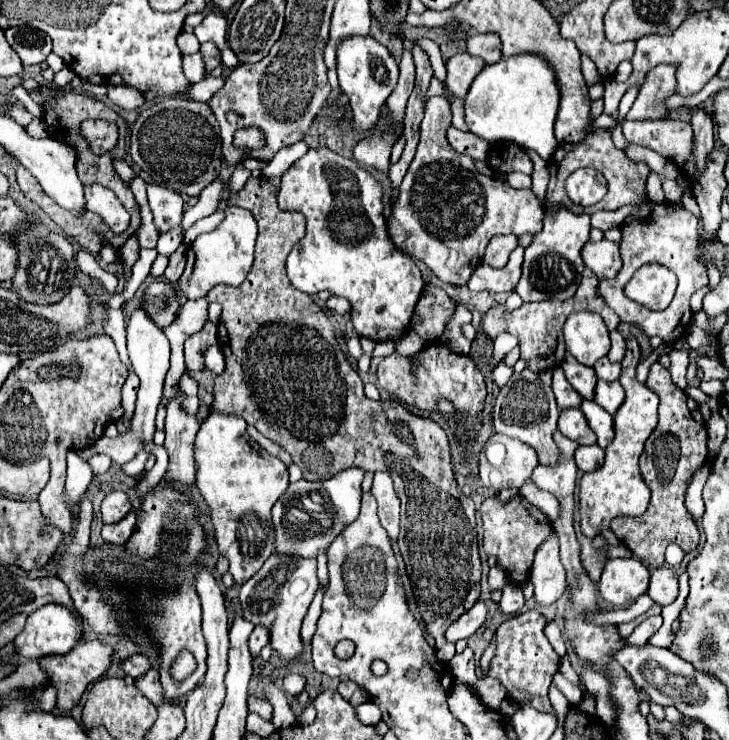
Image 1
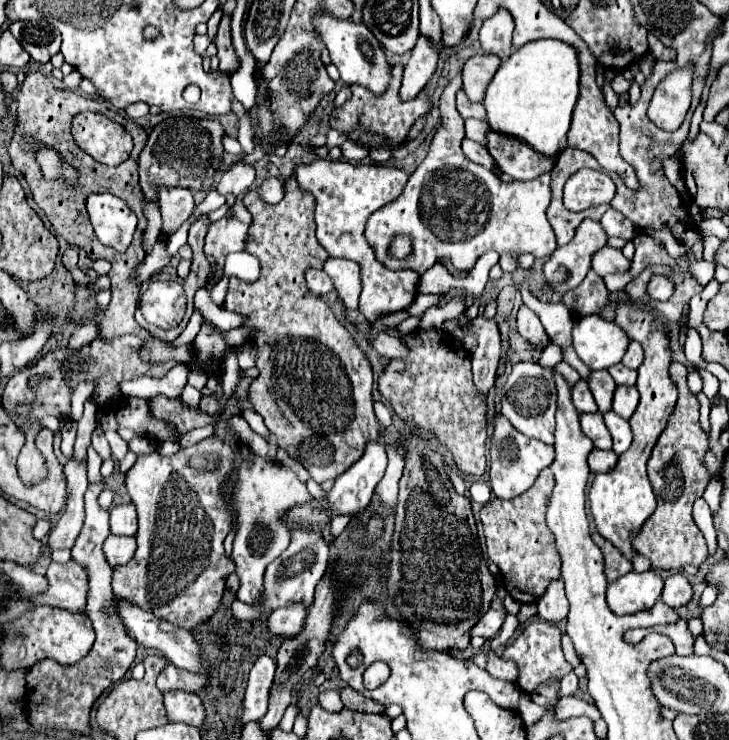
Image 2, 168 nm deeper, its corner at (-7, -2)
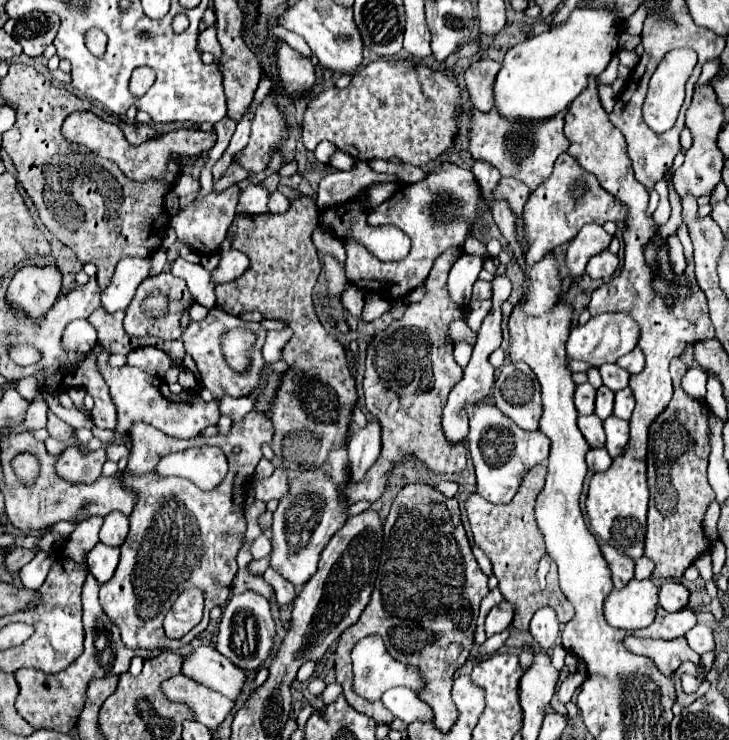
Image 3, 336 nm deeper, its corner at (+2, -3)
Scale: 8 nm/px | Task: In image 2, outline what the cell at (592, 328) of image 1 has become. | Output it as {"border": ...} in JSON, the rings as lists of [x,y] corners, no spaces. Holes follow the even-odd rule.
{"border":[[[588,315],[574,321],[572,339],[578,357],[590,369],[608,369],[620,363],[628,349],[628,337],[624,331],[600,315]]]}

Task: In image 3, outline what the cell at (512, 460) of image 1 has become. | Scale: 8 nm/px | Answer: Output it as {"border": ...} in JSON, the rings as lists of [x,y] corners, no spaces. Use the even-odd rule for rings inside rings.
{"border":[[[465,404],[469,418],[469,454],[475,466],[477,492],[495,504],[511,502],[525,472],[549,456],[549,440],[539,430],[523,430],[495,404]]]}

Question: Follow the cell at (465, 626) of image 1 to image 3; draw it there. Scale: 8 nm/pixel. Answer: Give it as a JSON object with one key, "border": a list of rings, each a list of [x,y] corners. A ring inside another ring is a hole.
{"border":[[[503,600],[495,608],[491,608],[491,612],[487,614],[487,620],[485,620],[485,632],[487,632],[487,636],[503,632],[511,624],[511,620],[515,616],[515,610],[517,610],[515,604],[511,604],[507,600]]]}

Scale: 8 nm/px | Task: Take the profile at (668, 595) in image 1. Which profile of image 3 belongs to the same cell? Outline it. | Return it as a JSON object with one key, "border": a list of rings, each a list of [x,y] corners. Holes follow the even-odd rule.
{"border":[[[665,582],[659,590],[659,606],[667,612],[679,612],[689,604],[689,590],[681,582]]]}

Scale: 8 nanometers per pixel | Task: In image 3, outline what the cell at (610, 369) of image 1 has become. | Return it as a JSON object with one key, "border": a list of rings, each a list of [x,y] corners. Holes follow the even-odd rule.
{"border":[[[603,364],[603,366],[599,366],[599,372],[601,372],[601,378],[603,378],[603,384],[607,388],[611,388],[613,392],[623,390],[629,382],[629,376],[631,376],[627,370],[623,370],[617,364]]]}

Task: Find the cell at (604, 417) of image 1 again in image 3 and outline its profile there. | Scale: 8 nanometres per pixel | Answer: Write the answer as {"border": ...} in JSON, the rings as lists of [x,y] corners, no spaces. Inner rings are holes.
{"border":[[[609,416],[609,418],[603,422],[603,426],[605,426],[605,434],[607,434],[607,444],[605,444],[605,448],[607,448],[609,456],[615,458],[615,456],[619,456],[619,454],[623,452],[623,448],[625,448],[627,442],[629,442],[629,422],[619,420],[619,418],[615,418],[615,416]]]}

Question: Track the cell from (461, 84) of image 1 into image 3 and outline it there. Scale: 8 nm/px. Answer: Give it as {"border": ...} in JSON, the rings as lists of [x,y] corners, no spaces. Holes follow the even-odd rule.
{"border":[[[481,58],[481,60],[473,62],[469,66],[469,70],[465,72],[465,82],[467,82],[471,102],[481,112],[489,112],[495,106],[493,84],[495,84],[495,76],[497,76],[499,68],[501,68],[499,62]]]}

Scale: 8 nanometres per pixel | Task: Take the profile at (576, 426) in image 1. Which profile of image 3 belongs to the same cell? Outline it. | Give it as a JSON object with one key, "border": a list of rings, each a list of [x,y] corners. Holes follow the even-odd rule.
{"border":[[[595,414],[579,416],[579,428],[591,448],[605,446],[605,430],[603,430],[603,422],[599,420],[599,416],[595,416]]]}

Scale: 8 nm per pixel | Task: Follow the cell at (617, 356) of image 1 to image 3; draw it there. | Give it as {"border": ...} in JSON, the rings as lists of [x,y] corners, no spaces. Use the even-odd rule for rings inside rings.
{"border":[[[635,348],[633,352],[629,352],[629,354],[625,354],[623,358],[619,358],[617,364],[619,364],[621,368],[629,370],[631,374],[639,374],[639,372],[643,370],[643,366],[645,366],[645,356],[643,356],[643,352],[641,352],[639,348]]]}

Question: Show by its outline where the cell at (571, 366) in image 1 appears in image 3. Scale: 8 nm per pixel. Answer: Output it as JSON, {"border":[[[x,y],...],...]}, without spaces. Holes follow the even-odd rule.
{"border":[[[601,386],[601,388],[597,390],[595,414],[597,414],[601,420],[605,420],[605,418],[609,418],[609,416],[613,414],[613,398],[615,398],[615,394],[613,394],[607,386]]]}

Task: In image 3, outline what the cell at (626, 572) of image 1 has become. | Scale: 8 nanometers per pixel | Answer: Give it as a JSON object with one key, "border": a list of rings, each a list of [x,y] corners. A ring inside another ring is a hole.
{"border":[[[631,580],[625,588],[613,590],[605,600],[605,618],[621,630],[647,628],[655,620],[657,586],[653,580]]]}

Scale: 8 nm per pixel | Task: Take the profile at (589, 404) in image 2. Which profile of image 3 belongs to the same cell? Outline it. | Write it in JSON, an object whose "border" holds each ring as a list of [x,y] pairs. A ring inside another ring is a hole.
{"border":[[[589,382],[577,386],[577,390],[575,390],[575,406],[577,406],[579,414],[593,414],[593,410],[595,410],[595,394],[597,394],[597,390]]]}

